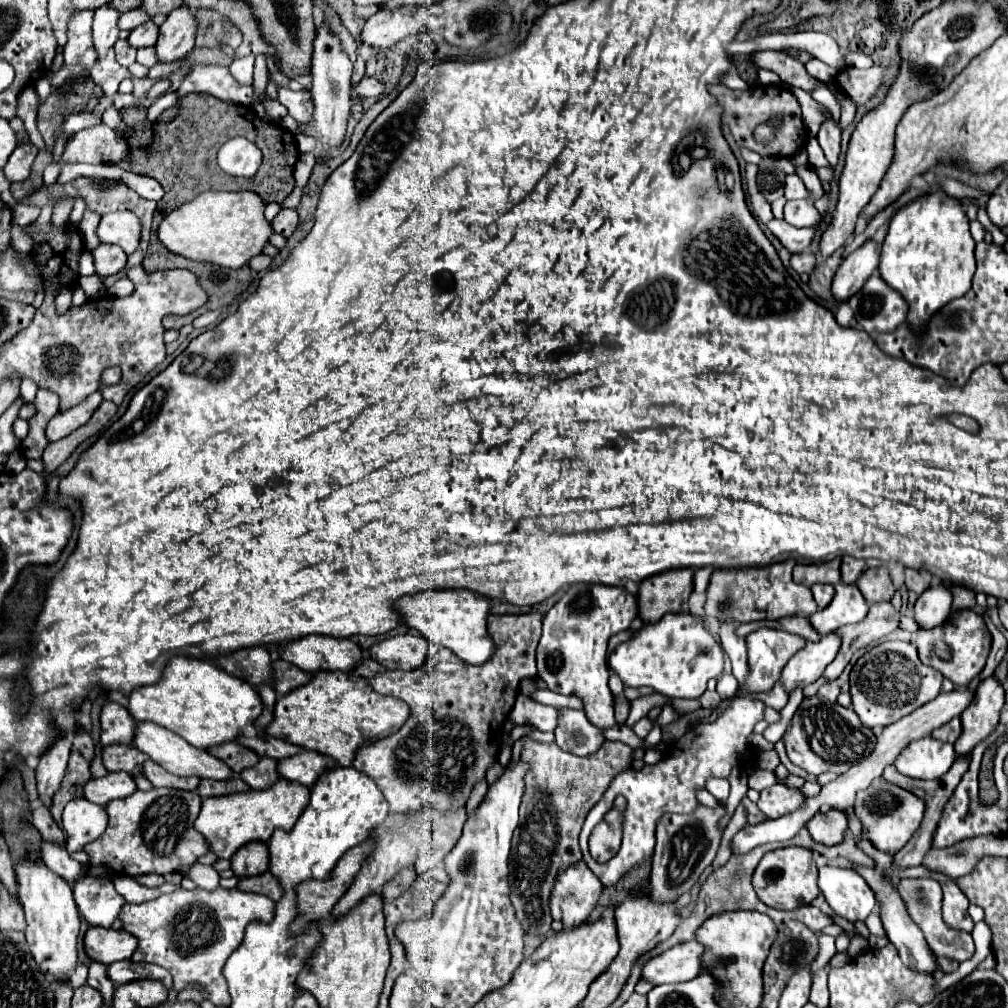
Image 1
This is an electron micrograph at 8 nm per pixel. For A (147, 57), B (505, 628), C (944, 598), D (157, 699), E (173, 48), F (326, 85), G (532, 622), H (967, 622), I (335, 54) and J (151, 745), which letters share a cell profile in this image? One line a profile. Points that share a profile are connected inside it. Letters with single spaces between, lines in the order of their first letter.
A
B G
C
D
E
F I
H
J

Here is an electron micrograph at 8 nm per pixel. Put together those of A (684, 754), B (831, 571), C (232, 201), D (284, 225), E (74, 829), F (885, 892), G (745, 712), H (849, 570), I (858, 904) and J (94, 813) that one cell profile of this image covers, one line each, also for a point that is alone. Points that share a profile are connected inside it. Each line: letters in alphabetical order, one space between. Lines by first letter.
A G
B
C
D
E J
F
H
I

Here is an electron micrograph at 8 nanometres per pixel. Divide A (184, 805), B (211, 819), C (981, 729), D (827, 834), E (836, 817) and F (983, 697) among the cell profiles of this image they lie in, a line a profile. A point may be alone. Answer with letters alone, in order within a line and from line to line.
A
B
C F
D E

